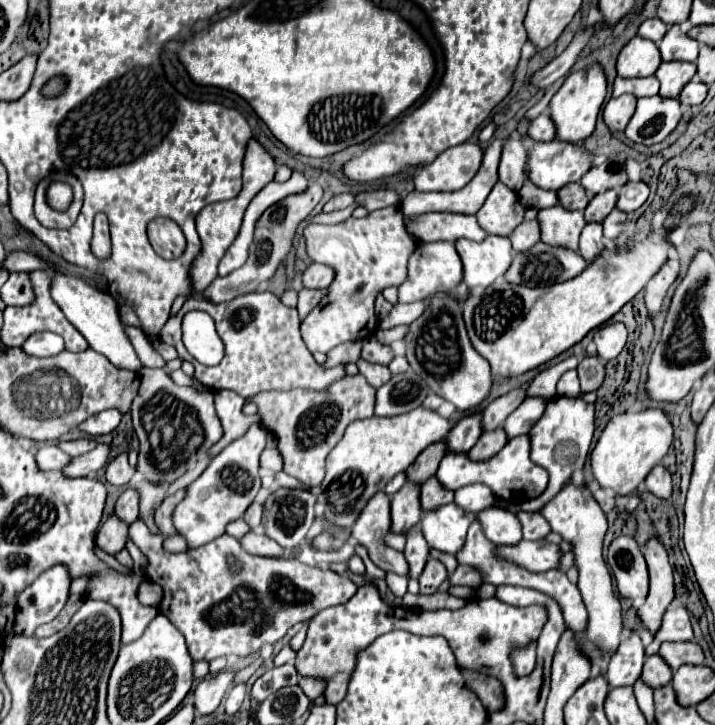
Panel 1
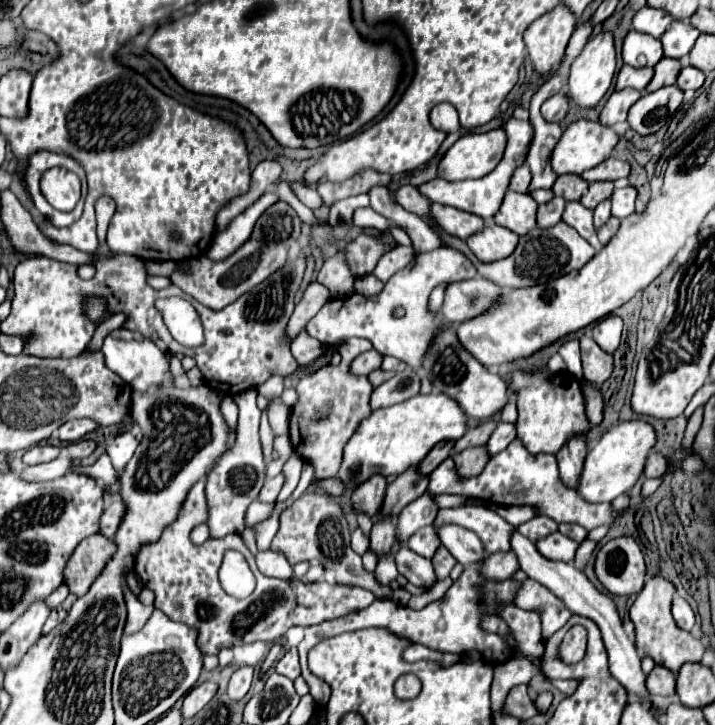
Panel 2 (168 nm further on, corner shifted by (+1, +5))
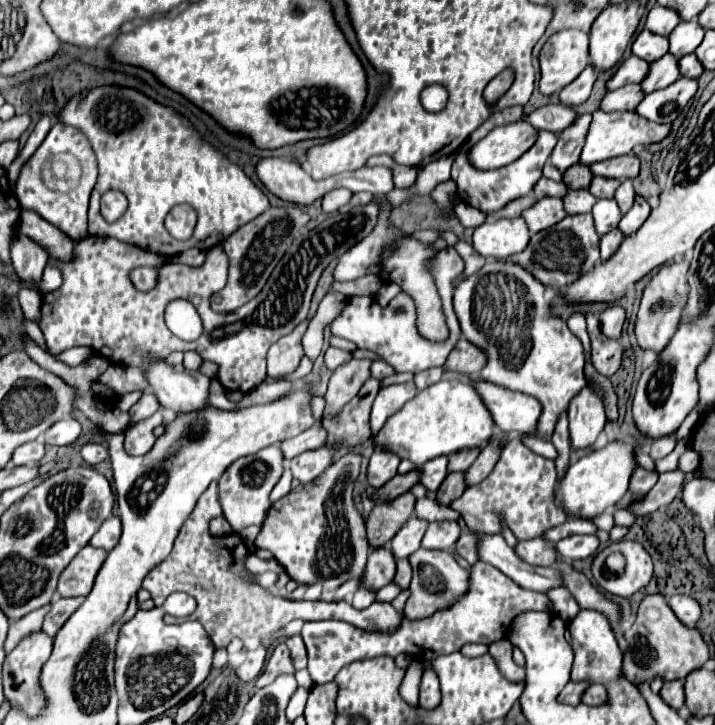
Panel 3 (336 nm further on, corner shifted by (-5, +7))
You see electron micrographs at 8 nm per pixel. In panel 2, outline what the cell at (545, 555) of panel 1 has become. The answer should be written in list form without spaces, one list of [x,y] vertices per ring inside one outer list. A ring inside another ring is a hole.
[[[550,533],[548,537],[542,537],[536,541],[536,547],[538,551],[546,557],[546,559],[552,559],[552,561],[564,561],[564,563],[570,563],[574,559],[574,553],[578,549],[578,543],[564,537],[562,533]]]

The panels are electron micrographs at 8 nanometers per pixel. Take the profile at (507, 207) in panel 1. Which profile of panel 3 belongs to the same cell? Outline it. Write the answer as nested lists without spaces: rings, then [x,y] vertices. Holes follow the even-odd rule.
[[[544,197],[534,207],[526,209],[522,213],[522,217],[528,221],[528,227],[530,227],[532,235],[560,223],[566,215],[568,213],[564,211],[562,199],[556,199],[556,197]]]

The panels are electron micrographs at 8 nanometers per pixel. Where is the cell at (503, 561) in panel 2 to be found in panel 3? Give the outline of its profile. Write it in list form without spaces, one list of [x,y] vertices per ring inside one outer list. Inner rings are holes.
[[[536,537],[530,541],[520,541],[516,547],[516,553],[532,565],[540,567],[550,567],[552,563],[558,561],[558,551],[552,543],[548,543],[544,537]]]

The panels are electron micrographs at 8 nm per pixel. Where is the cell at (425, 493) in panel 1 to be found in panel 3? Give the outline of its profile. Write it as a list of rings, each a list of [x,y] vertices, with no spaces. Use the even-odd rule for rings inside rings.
[[[410,517],[404,527],[396,533],[396,537],[390,541],[390,549],[394,559],[402,559],[402,557],[410,557],[416,549],[420,549],[420,541],[426,533],[428,521],[422,521],[418,517]]]

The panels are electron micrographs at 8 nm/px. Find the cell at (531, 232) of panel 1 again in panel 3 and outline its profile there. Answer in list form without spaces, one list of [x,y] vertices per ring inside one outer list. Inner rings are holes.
[[[578,189],[578,191],[570,191],[566,197],[564,197],[564,209],[570,213],[570,215],[576,215],[576,213],[588,213],[592,211],[594,203],[598,199],[586,191],[586,189]]]

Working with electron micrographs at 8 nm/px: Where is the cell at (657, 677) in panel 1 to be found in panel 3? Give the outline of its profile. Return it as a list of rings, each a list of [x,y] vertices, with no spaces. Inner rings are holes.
[[[668,681],[664,683],[660,697],[672,707],[672,709],[680,709],[684,705],[684,683],[682,681]]]

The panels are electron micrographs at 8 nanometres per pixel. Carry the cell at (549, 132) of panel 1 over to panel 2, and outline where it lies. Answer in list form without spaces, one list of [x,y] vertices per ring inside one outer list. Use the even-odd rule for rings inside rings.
[[[556,93],[548,101],[544,101],[540,113],[548,123],[562,123],[562,119],[566,117],[568,107],[570,107],[570,101],[566,101],[566,95],[564,93]]]

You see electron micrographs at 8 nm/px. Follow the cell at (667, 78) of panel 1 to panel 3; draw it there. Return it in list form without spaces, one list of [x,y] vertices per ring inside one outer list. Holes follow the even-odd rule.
[[[666,53],[662,59],[658,59],[650,65],[650,71],[642,81],[642,91],[652,93],[652,91],[658,91],[658,89],[664,89],[664,87],[672,85],[678,79],[678,75],[680,73],[678,73],[676,57]]]

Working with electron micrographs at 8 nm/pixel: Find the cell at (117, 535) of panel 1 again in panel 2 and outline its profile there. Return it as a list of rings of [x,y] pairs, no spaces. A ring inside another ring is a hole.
[[[102,533],[86,537],[86,541],[82,541],[82,545],[78,545],[78,549],[74,551],[70,569],[66,569],[66,583],[70,587],[70,593],[76,593],[78,597],[86,595],[94,579],[104,571],[116,551],[116,541],[104,537]]]

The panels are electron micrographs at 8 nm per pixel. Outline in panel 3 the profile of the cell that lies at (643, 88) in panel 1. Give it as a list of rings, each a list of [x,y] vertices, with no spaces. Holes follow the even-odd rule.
[[[630,55],[626,61],[622,61],[618,71],[608,79],[606,89],[612,91],[626,83],[642,83],[646,75],[648,75],[648,63],[644,59],[638,59],[636,55]]]

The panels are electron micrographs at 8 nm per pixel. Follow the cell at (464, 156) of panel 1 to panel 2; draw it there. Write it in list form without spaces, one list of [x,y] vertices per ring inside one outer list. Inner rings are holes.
[[[504,129],[464,135],[440,159],[438,177],[446,181],[464,181],[488,175],[502,159],[504,147]]]

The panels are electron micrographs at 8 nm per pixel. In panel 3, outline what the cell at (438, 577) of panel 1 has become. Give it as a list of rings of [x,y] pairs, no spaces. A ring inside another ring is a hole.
[[[462,533],[460,535],[460,539],[458,539],[458,543],[456,543],[456,549],[458,549],[458,553],[470,563],[470,565],[474,565],[476,561],[478,561],[478,545],[476,545],[478,541],[476,541],[476,533],[472,535],[472,533]]]

